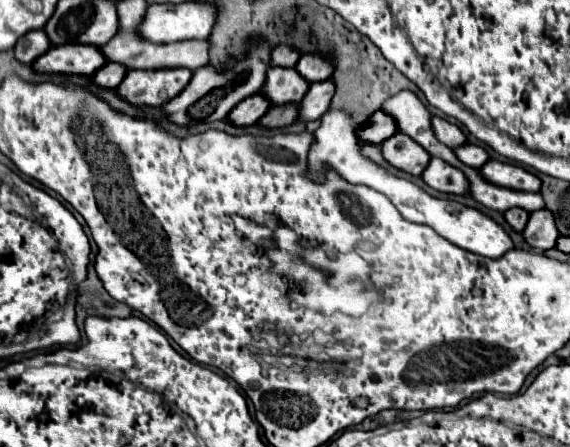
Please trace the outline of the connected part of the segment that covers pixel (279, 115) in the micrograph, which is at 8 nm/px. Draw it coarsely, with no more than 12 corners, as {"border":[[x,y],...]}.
{"border":[[297,104],[271,106],[263,128],[285,128],[297,118]]}

